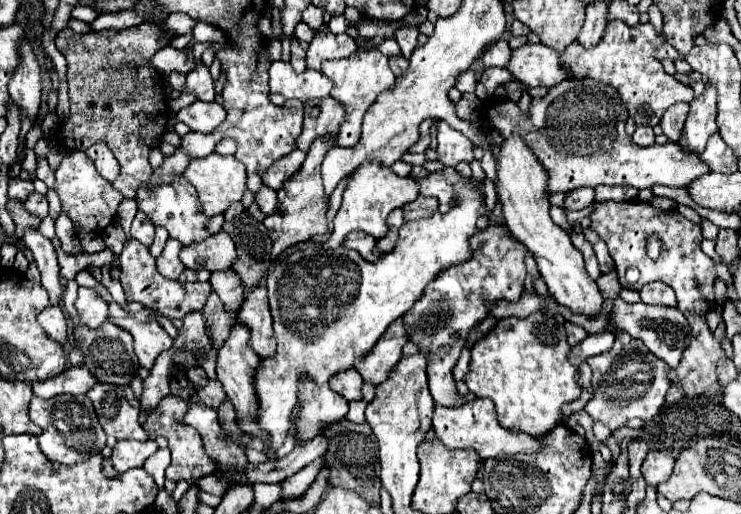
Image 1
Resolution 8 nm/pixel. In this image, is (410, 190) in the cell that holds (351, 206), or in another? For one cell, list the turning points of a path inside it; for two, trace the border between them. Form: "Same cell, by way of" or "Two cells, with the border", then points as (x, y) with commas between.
Same cell, by way of (378, 193)

